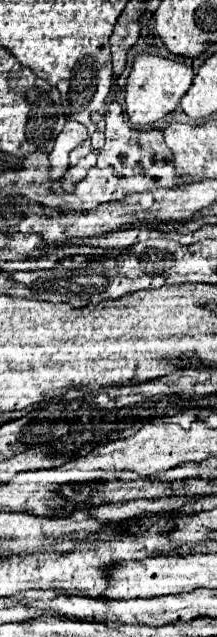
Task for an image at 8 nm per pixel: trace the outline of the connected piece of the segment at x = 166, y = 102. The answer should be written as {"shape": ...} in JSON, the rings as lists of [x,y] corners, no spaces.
{"shape":[[[155,54],[135,56],[131,74],[125,84],[125,104],[127,104],[129,120],[133,124],[153,124],[153,122],[165,118],[169,112],[175,110],[181,96],[189,90],[193,76],[195,76],[193,68],[183,62],[177,62],[171,58],[161,58]]]}

